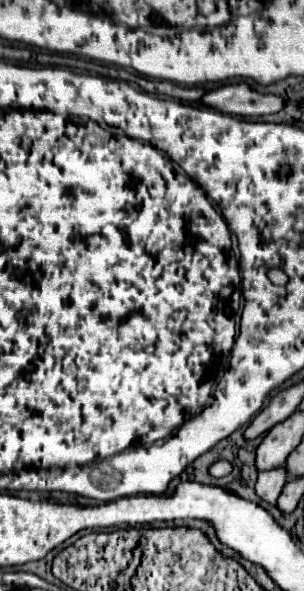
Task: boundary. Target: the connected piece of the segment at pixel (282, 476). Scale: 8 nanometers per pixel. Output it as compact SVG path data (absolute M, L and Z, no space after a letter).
M276 468L270 472L260 472L258 474L258 482L256 482L256 494L260 500L268 502L268 504L276 504L282 488L286 484L286 470L284 468Z

